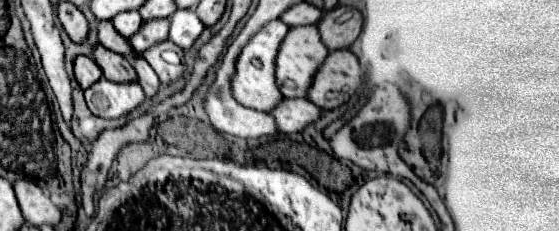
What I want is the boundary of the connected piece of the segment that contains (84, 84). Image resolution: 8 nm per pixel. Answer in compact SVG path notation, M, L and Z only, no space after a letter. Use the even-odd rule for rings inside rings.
M75 57L73 61L73 75L77 79L77 83L81 85L81 89L87 89L91 83L95 83L103 73L97 67L97 63L91 57Z

